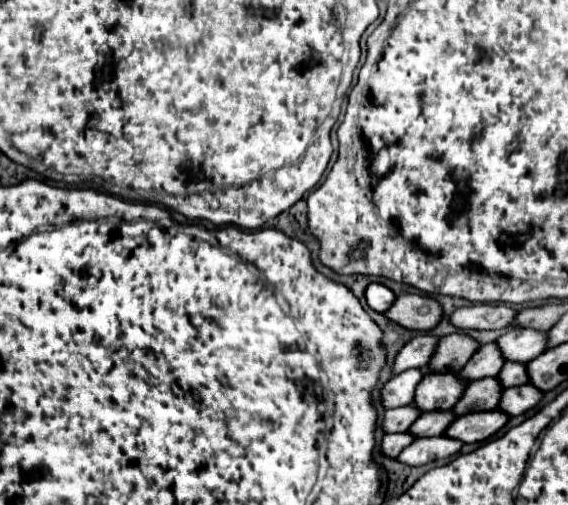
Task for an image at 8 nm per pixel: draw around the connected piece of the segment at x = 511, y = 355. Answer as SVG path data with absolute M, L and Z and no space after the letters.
M513 328L497 340L505 360L531 362L547 350L547 332L545 330L519 330Z

